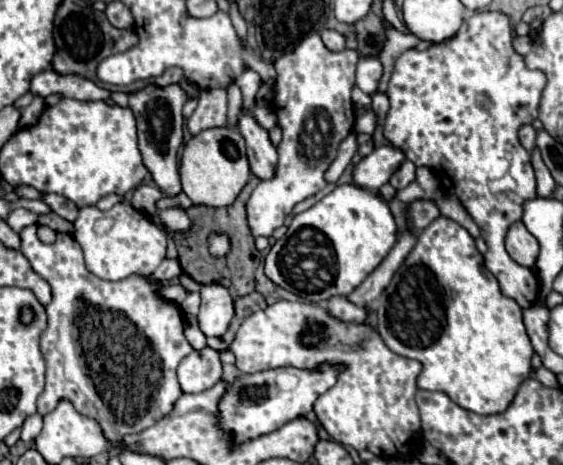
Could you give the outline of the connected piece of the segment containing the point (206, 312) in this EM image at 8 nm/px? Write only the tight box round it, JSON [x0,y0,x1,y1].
[198,284,234,336]

